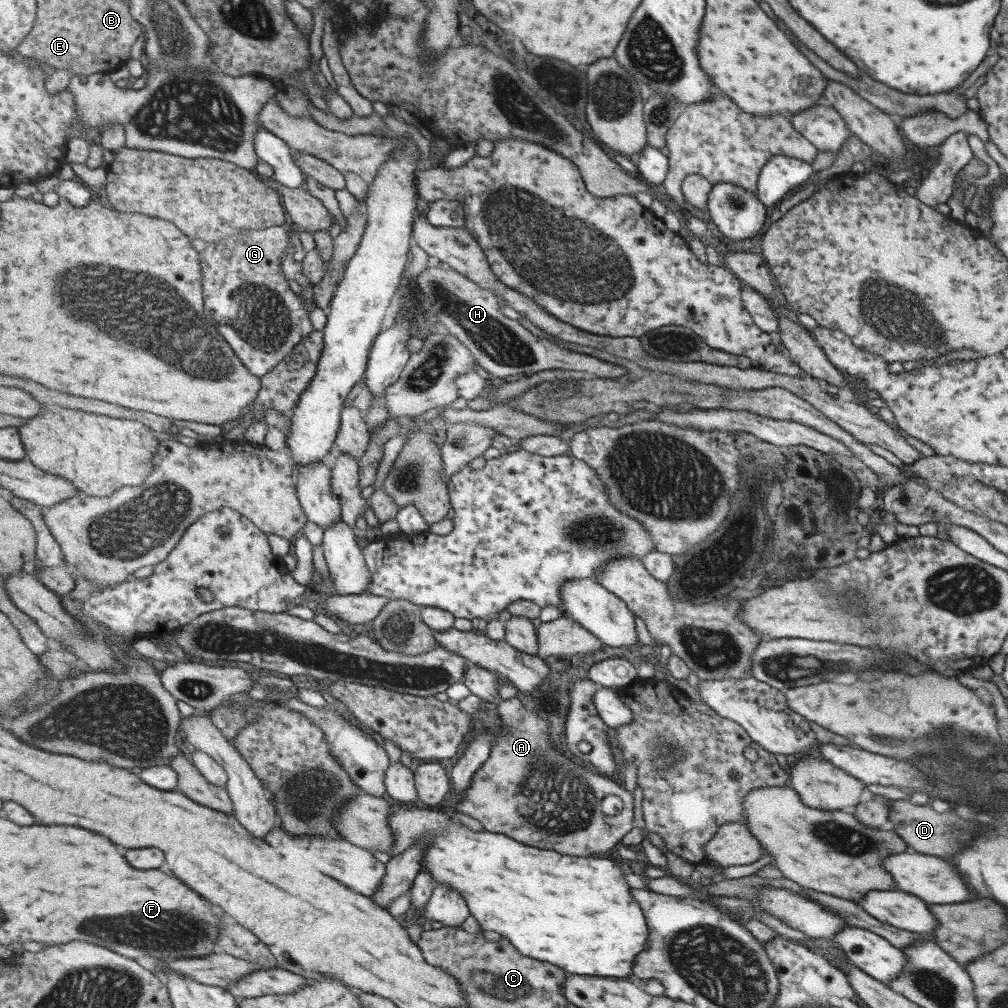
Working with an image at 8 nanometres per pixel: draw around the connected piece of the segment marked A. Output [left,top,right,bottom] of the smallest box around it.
[456,697,635,856]

